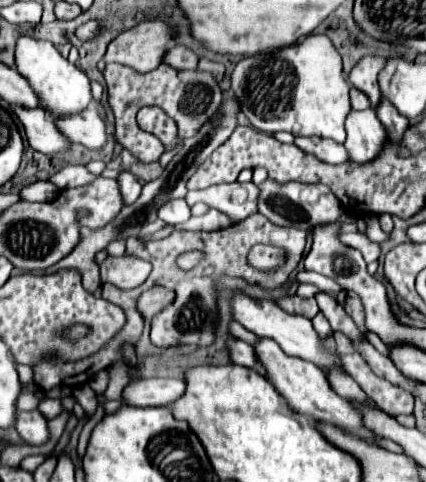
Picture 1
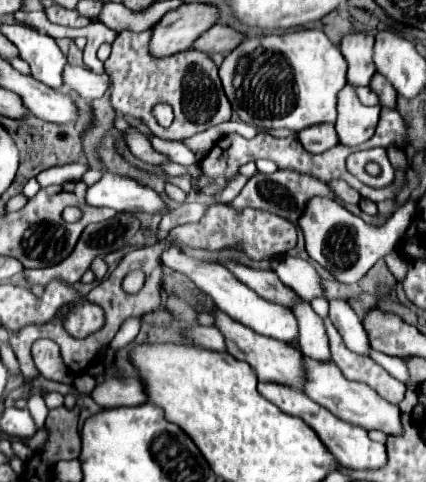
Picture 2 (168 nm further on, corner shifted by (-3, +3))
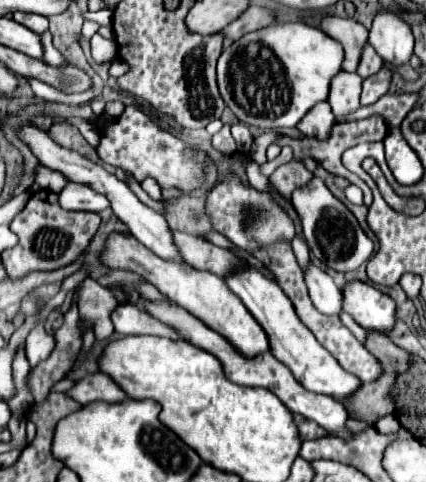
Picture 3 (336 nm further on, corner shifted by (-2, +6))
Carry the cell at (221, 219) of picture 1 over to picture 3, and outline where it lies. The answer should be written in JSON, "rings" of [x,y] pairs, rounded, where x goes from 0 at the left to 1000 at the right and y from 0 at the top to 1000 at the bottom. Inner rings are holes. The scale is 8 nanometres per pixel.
{"rings":[[[683,332],[683,336],[655,344],[655,349],[631,365],[631,382],[655,398],[660,411],[683,415],[683,398],[688,398],[692,390],[716,386],[730,369],[735,369],[735,361],[716,349],[711,336]]]}

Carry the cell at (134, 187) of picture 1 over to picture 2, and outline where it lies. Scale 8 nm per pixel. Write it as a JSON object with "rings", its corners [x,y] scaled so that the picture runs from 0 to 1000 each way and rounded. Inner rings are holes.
{"rings":[[[244,359],[230,380],[202,392],[202,421],[310,442],[376,442],[385,417],[347,388],[268,359]]]}

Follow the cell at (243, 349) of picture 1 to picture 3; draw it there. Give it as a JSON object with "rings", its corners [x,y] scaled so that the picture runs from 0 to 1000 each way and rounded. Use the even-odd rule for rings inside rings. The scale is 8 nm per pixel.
{"rings":[[[293,631],[261,651],[261,664],[270,672],[270,689],[284,697],[303,693],[359,693],[359,697],[383,697],[397,705],[425,705],[430,697],[401,676],[383,672],[378,664],[354,660],[345,647],[326,643],[317,631]]]}

